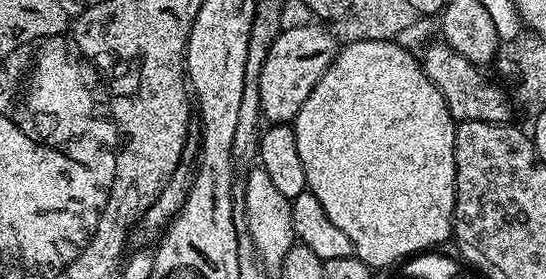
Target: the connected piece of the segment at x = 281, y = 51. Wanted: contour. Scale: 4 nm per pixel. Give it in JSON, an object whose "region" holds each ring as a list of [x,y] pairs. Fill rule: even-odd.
{"region":[[[318,23],[299,24],[296,28],[284,27],[279,37],[269,46],[265,66],[261,66],[262,119],[271,124],[291,124],[295,115],[305,106],[305,98],[313,94],[313,86],[321,82],[321,74],[335,61],[337,43]]]}

